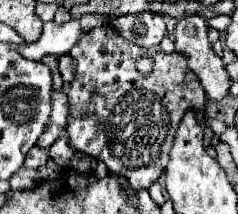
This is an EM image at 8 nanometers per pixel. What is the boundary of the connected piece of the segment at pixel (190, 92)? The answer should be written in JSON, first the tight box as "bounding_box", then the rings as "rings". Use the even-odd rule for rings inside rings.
{"bounding_box":[66,24,206,192],"rings":[[[110,24],[98,26],[90,32],[82,32],[78,44],[70,50],[70,56],[76,60],[76,76],[68,92],[68,102],[70,102],[70,112],[66,122],[68,144],[74,150],[104,162],[112,174],[124,176],[136,192],[148,190],[168,166],[168,154],[184,114],[192,110],[196,112],[198,122],[204,120],[206,94],[198,78],[194,76],[194,72],[190,72],[190,68],[186,66],[186,58],[182,54],[178,52],[166,54],[160,50],[160,46],[140,48],[136,44],[130,44]],[[140,56],[150,56],[154,60],[154,72],[148,78],[140,76],[140,72],[134,66],[136,58]]]}

